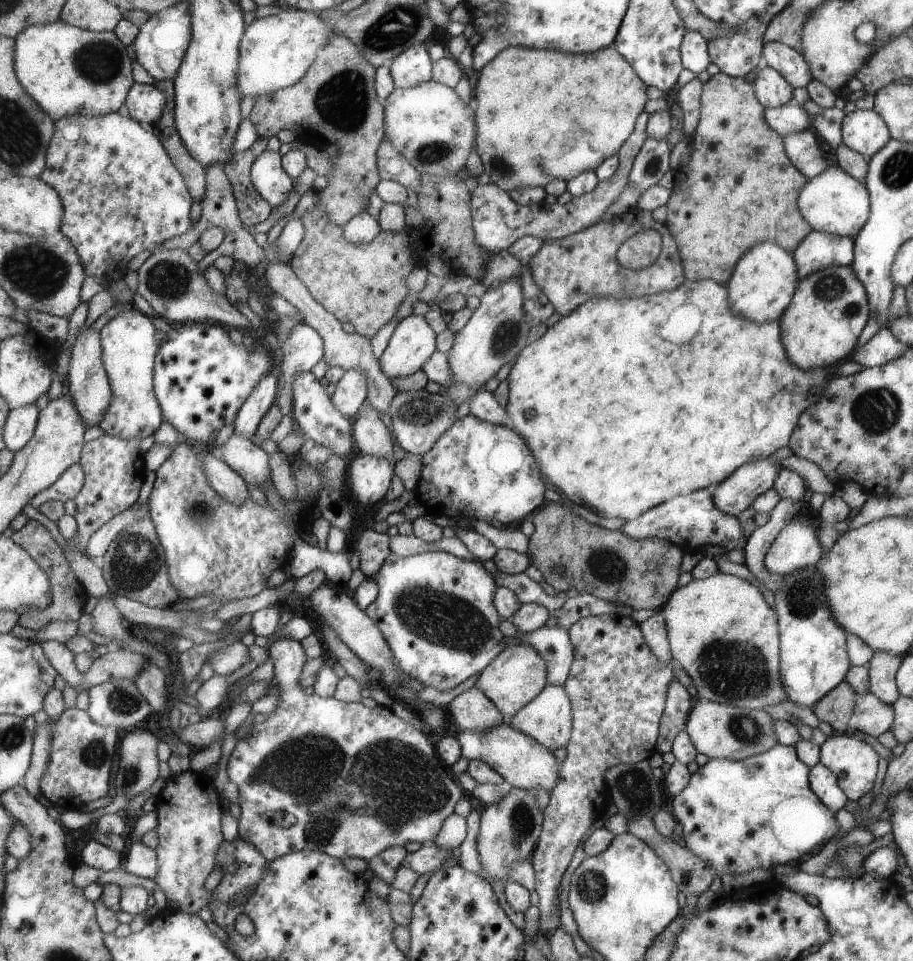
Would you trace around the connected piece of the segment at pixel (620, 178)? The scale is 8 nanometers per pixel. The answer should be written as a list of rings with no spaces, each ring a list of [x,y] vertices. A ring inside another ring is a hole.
[[[642,112],[637,119],[636,129],[621,147],[619,152],[620,169],[608,180],[602,180],[591,192],[583,196],[573,197],[567,204],[558,203],[550,206],[545,201],[540,205],[518,205],[504,191],[494,183],[492,185],[479,185],[472,192],[472,217],[473,230],[475,231],[476,243],[486,251],[496,254],[507,250],[524,236],[534,236],[543,242],[559,240],[583,229],[594,225],[604,215],[604,212],[620,197],[625,185],[629,182],[629,175],[633,168],[636,156],[640,148],[647,140],[646,130],[649,120],[647,113]]]

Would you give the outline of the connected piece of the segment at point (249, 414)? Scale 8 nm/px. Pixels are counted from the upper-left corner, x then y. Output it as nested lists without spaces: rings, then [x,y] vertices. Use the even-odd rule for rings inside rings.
[[[277,374],[264,375],[254,386],[253,392],[239,410],[235,422],[235,434],[250,439],[270,408],[275,404],[279,380]]]

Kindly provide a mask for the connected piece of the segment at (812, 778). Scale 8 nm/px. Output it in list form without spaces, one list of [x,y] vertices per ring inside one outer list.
[[[816,764],[809,774],[810,787],[816,792],[818,799],[836,815],[848,804],[848,796],[841,790],[840,780],[825,766]]]

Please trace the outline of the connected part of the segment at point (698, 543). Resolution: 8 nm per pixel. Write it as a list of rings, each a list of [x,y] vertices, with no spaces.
[[[711,485],[690,494],[682,494],[678,498],[672,498],[670,502],[661,503],[640,517],[631,519],[620,531],[632,539],[660,537],[683,548],[685,552],[700,551],[703,546],[712,544],[721,545],[729,551],[744,549],[746,539],[743,538],[741,525],[736,518],[716,508],[713,500],[715,490],[716,486]]]

